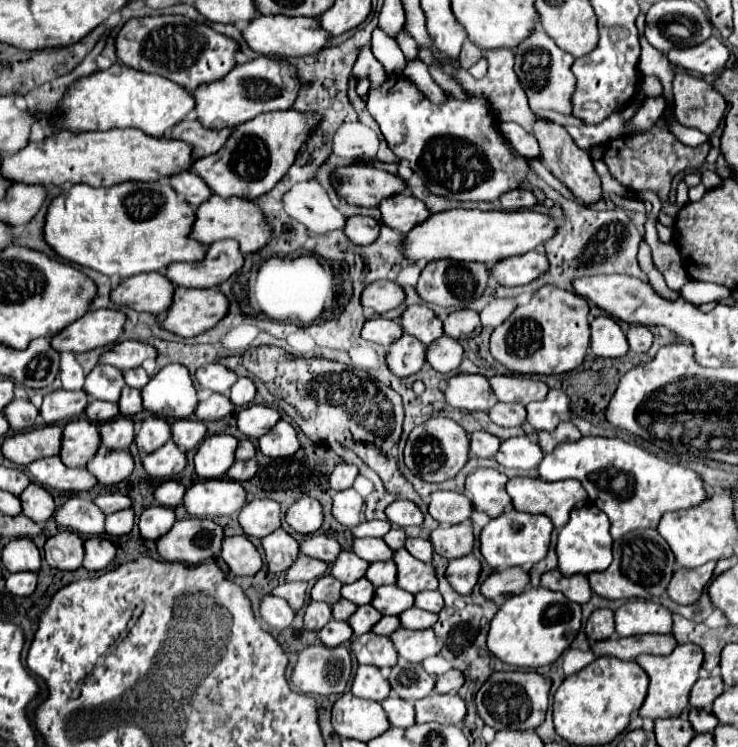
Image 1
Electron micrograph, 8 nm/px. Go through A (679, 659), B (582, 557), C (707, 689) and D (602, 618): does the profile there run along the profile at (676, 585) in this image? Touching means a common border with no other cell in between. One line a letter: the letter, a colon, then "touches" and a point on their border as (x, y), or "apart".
A: apart
B: apart
C: apart
D: apart

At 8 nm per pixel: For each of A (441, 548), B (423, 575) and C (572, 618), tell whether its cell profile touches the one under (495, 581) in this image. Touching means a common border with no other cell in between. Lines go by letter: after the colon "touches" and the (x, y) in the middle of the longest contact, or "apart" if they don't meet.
A: apart
B: apart
C: touches (516, 594)

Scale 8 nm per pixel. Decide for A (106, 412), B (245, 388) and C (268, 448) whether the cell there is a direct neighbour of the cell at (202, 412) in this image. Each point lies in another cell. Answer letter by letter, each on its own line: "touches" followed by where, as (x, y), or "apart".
A: apart
B: touches (230, 401)
C: apart

